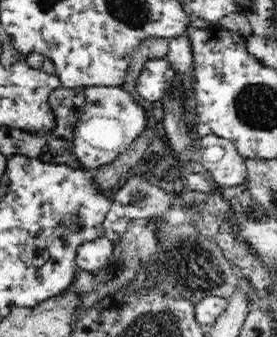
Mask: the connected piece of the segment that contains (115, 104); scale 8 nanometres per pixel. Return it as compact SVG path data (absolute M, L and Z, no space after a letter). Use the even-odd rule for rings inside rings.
M123 87L85 88L86 107L74 125L73 153L80 166L92 170L106 166L126 152L132 141L146 128L146 111Z

